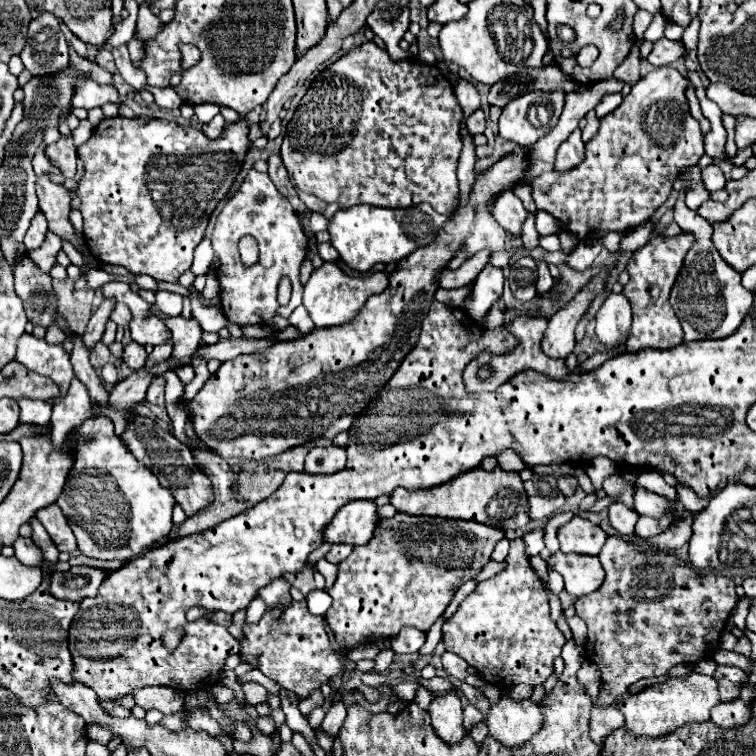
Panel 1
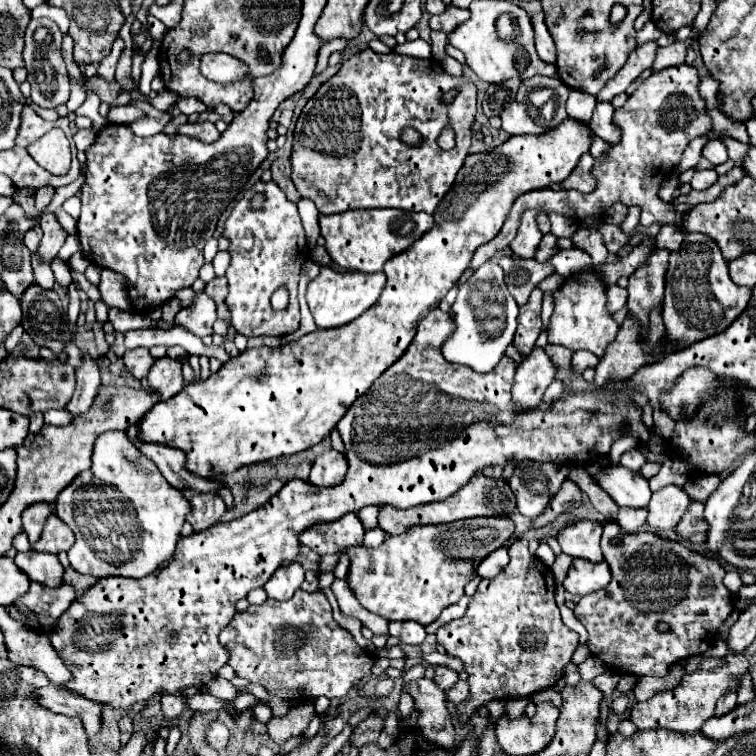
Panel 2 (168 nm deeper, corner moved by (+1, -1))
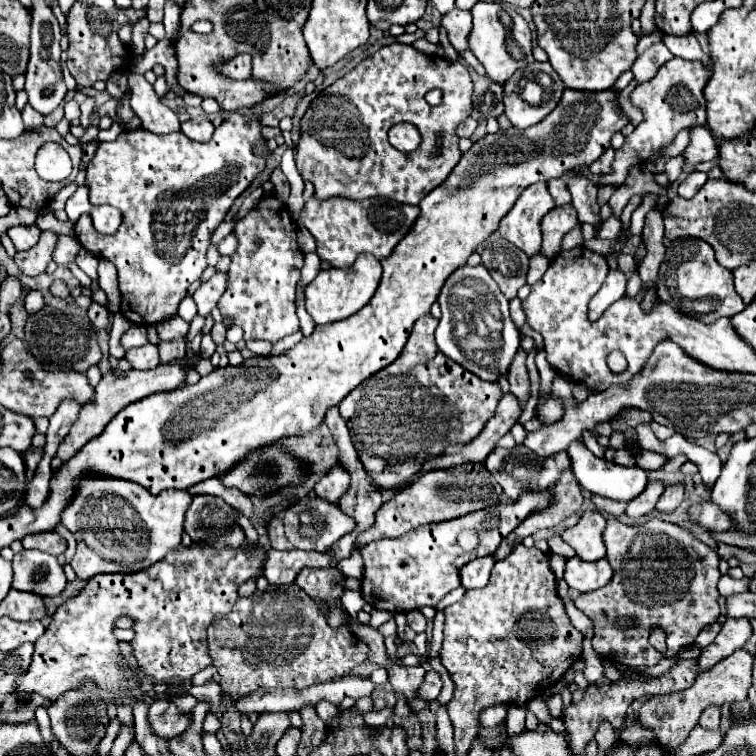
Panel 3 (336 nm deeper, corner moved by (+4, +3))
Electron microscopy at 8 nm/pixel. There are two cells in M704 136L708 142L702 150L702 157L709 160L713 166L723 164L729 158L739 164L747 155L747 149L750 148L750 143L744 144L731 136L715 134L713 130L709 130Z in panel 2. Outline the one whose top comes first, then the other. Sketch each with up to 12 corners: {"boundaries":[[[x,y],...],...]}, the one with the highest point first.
{"boundaries":[[[713,130],[704,134],[708,140],[719,139],[729,158],[740,163],[747,155],[749,144],[732,138],[715,134]],[[711,139],[702,150],[702,157],[713,166],[729,159],[721,140]]]}

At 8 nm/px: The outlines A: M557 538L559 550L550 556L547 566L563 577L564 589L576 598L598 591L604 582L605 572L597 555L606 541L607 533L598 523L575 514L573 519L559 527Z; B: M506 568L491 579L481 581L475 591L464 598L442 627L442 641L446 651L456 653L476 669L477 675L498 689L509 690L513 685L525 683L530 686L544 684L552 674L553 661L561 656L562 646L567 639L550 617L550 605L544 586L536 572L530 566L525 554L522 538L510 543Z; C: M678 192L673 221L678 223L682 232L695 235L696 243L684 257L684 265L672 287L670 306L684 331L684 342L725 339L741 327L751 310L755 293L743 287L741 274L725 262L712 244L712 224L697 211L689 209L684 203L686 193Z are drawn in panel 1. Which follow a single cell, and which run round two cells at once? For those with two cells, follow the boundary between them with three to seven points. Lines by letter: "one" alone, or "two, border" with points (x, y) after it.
A: two, border (559, 550), (578, 552), (596, 555)
B: one
C: one

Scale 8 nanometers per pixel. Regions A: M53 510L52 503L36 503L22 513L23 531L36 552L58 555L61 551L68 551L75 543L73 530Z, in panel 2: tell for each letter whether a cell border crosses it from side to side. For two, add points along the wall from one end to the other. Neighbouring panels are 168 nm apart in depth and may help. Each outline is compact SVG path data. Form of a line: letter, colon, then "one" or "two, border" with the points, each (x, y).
A: two, border (52, 512), (45, 520), (40, 536), (32, 545)

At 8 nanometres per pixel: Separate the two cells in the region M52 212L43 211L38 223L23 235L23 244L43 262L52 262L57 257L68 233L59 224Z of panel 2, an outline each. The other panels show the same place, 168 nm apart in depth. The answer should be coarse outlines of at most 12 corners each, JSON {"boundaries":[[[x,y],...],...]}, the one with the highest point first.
{"boundaries":[[[54,213],[38,218],[44,234],[36,253],[43,262],[57,257],[68,235]],[[37,223],[23,235],[23,244],[36,253],[43,237]]]}

